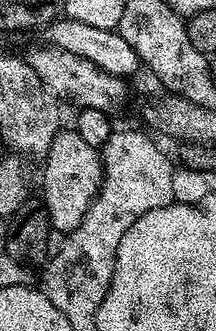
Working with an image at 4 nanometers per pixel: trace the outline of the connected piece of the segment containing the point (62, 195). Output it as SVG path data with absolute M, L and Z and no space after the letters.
M61 130L53 138L43 168L42 207L47 209L51 227L56 233L66 234L77 230L103 185L103 161L100 149L89 146L85 138L74 130Z

